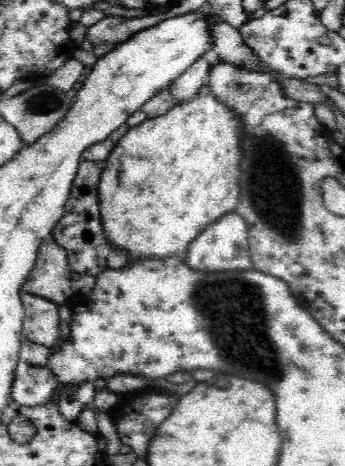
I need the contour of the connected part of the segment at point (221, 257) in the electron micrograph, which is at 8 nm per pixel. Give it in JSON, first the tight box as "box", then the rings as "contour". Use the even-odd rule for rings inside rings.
{"box":[182,211,253,272],"contour":[[[236,211],[222,215],[218,221],[210,224],[188,245],[182,256],[186,264],[194,270],[219,272],[252,269],[253,263],[249,252],[248,225]]]}

